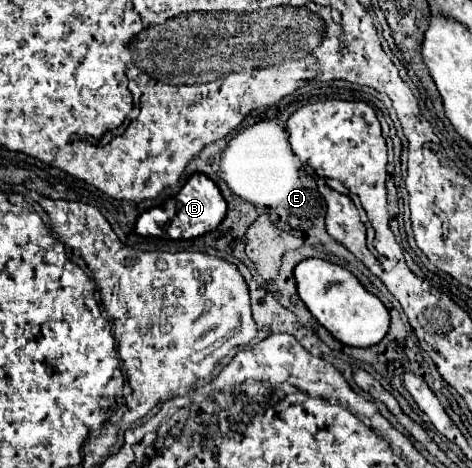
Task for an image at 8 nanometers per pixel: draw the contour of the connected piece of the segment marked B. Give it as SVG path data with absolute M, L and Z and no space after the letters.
M193 173L175 197L163 201L157 207L143 211L137 219L135 231L143 237L153 235L161 239L193 239L213 231L225 219L225 209L227 209L227 203L219 187L203 173Z

